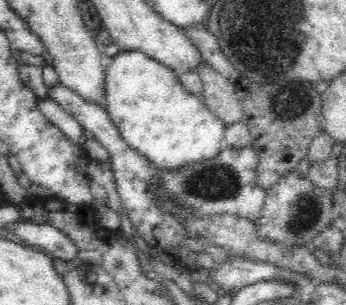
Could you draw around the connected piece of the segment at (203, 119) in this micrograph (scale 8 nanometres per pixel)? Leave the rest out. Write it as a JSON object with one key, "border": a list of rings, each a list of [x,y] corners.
{"border":[[[121,51],[105,63],[106,112],[124,142],[151,162],[153,169],[178,171],[218,157],[223,148],[226,124],[202,101],[181,86],[171,69],[139,51]]]}

